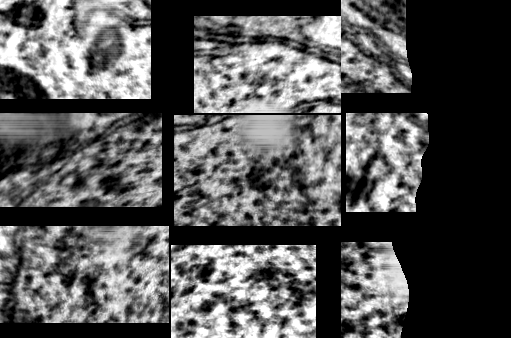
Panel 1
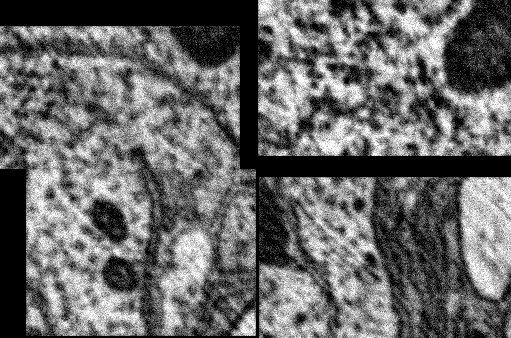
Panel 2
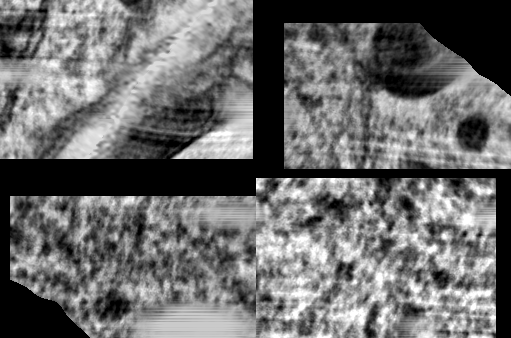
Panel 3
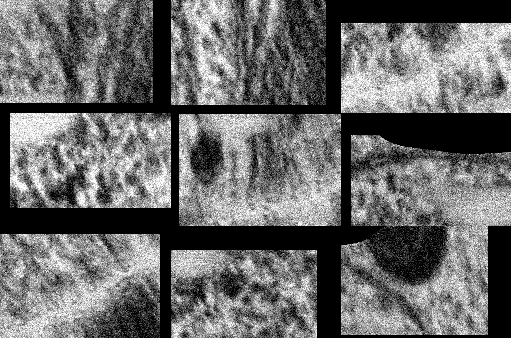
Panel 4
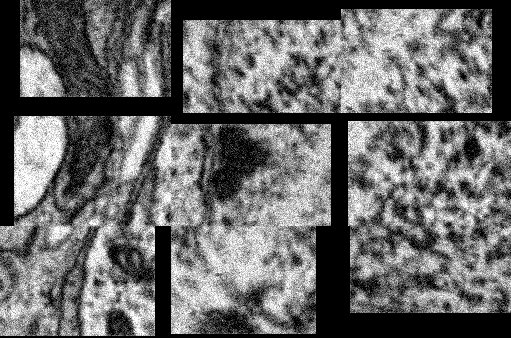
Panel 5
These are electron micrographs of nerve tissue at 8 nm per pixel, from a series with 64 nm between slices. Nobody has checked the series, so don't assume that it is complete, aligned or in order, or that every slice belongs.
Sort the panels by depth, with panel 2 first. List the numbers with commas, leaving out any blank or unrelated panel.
2, 4, 5, 3, 1

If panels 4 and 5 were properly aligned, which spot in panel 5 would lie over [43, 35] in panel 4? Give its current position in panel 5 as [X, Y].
[159, 204]

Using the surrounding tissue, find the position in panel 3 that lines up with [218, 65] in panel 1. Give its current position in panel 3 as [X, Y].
[106, 47]

